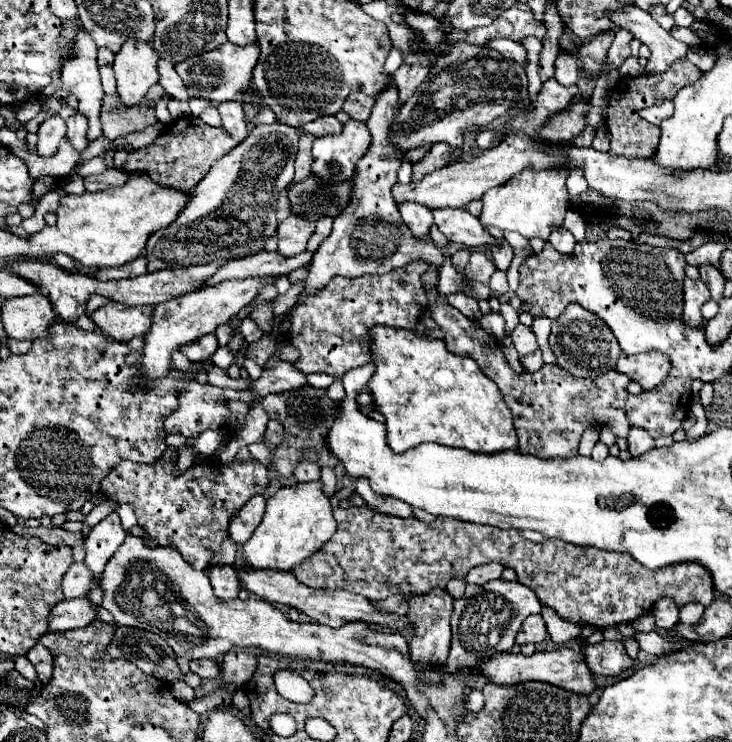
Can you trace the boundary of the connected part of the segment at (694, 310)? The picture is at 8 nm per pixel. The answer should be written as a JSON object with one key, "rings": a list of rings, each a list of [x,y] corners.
{"rings":[[[684,279],[684,323],[690,327],[704,327],[700,307],[710,299],[708,287],[700,279]]]}

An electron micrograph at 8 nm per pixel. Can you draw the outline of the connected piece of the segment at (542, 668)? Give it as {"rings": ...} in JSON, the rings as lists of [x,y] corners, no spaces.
{"rings":[[[572,649],[542,651],[542,653],[534,653],[532,657],[526,657],[522,653],[500,653],[498,657],[488,657],[488,661],[484,661],[484,665],[476,665],[476,669],[472,669],[472,671],[484,675],[490,683],[496,683],[496,685],[518,685],[524,681],[542,681],[542,683],[550,683],[550,685],[562,687],[566,691],[584,693],[584,695],[590,695],[596,691],[590,669],[584,663],[584,655],[576,653]]]}

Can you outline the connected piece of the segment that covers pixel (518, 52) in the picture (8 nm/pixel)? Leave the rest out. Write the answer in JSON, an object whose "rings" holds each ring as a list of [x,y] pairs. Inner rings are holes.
{"rings":[[[496,39],[496,41],[490,41],[488,47],[494,49],[494,51],[498,51],[504,59],[514,59],[516,63],[520,63],[522,67],[526,67],[526,49],[518,41]]]}

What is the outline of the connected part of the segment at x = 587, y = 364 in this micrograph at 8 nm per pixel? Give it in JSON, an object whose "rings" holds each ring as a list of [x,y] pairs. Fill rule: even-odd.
{"rings":[[[570,303],[564,309],[564,313],[560,313],[560,317],[552,319],[550,347],[558,357],[558,365],[576,377],[598,377],[598,375],[614,369],[616,359],[622,353],[616,337],[608,329],[608,325],[604,325],[604,321],[600,321],[598,315],[586,311],[578,303]]]}

